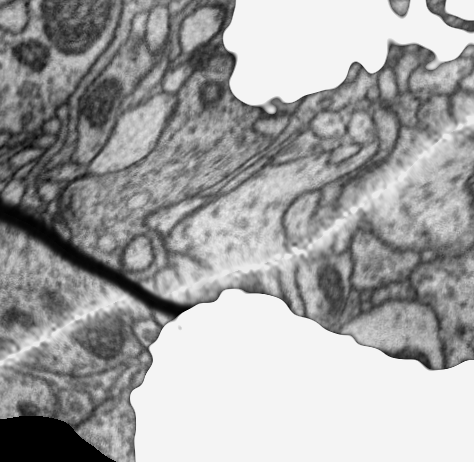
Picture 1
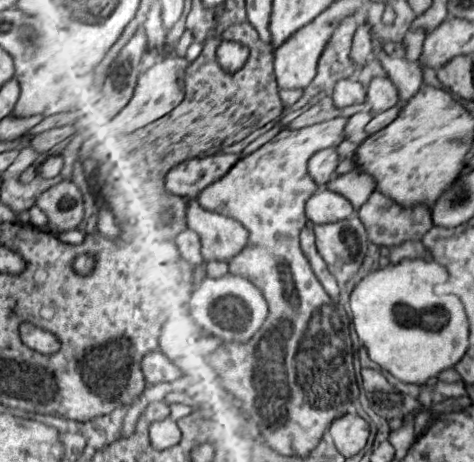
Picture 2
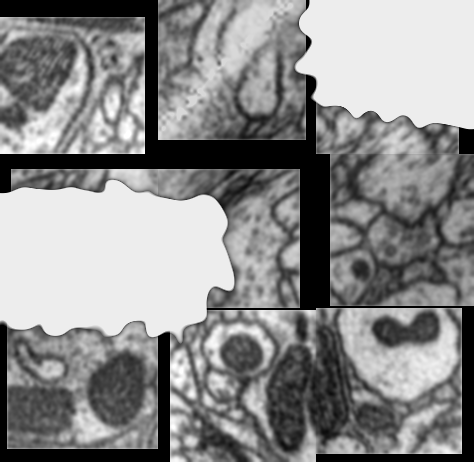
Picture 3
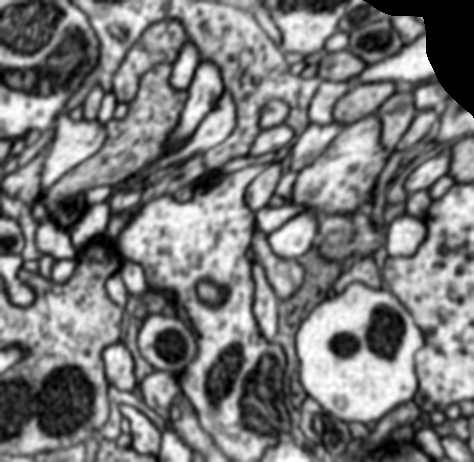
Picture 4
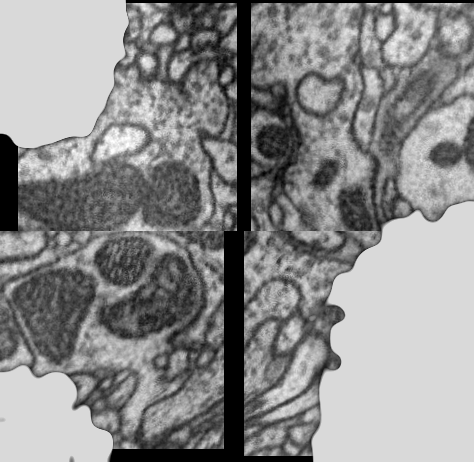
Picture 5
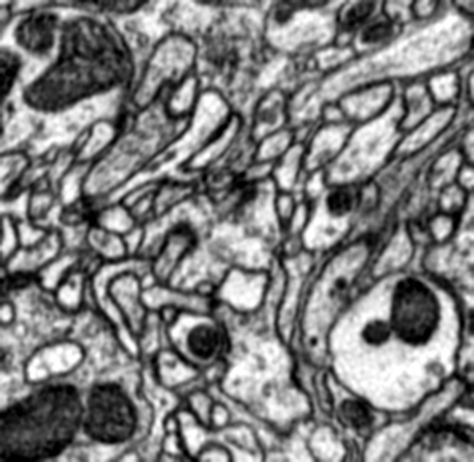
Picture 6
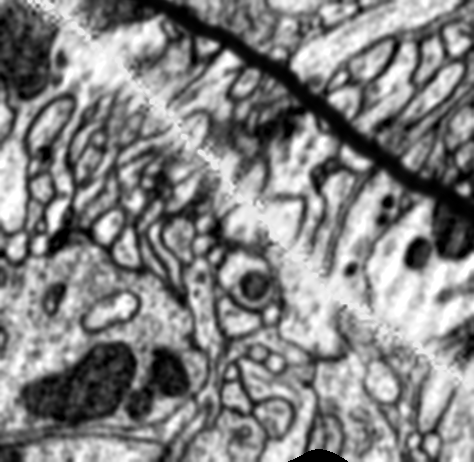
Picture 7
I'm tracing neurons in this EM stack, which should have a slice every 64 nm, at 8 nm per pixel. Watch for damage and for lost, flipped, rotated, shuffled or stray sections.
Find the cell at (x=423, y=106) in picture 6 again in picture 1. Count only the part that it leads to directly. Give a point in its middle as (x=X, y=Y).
(x=436, y=114)

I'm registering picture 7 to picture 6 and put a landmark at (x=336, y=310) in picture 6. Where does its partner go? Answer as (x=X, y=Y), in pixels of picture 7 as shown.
(x=373, y=233)

